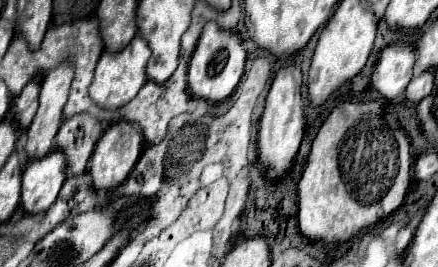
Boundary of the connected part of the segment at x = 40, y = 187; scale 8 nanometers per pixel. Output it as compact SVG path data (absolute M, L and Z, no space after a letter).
M50 152L42 160L28 162L22 176L22 210L26 214L42 214L54 202L66 180L66 160L58 152Z

